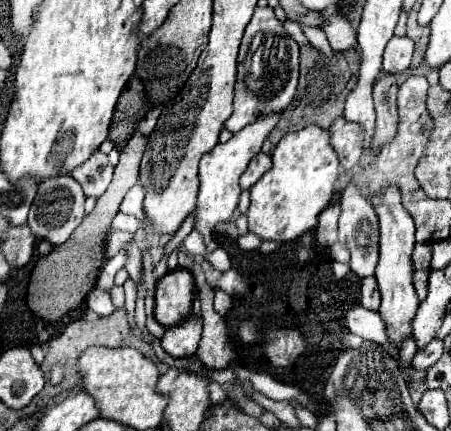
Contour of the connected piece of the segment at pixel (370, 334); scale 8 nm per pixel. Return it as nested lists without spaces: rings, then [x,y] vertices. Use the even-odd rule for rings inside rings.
[[[357,305],[357,307],[349,309],[349,313],[345,317],[345,325],[351,333],[359,335],[361,339],[377,341],[379,345],[383,345],[383,349],[387,349],[391,353],[391,357],[399,359],[399,349],[395,345],[391,345],[385,321],[381,319],[379,311],[371,311],[371,309]]]

